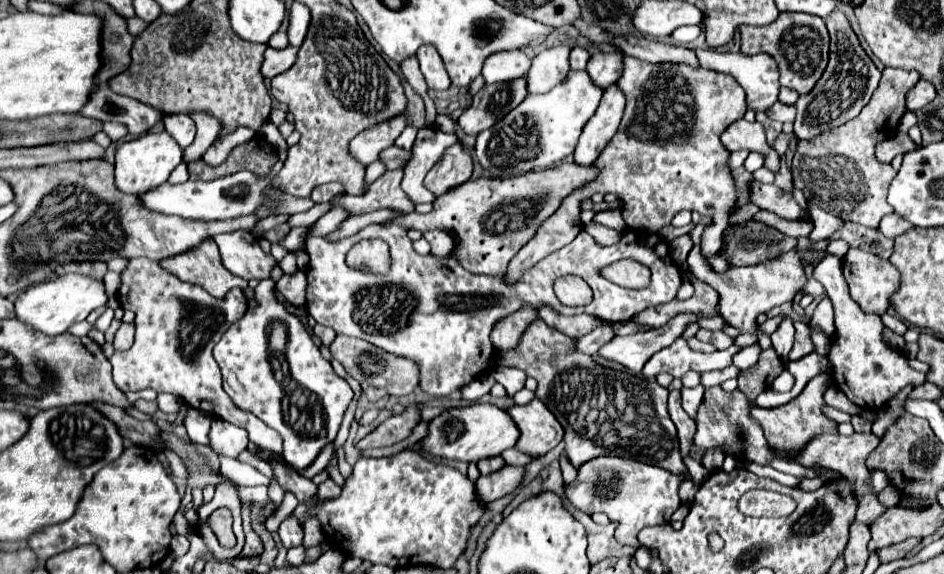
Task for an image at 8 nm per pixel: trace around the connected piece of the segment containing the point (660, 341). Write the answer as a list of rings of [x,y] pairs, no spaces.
[[[679,313],[665,327],[651,329],[649,333],[637,333],[629,337],[615,337],[611,343],[601,347],[599,355],[605,359],[613,359],[633,373],[641,373],[647,359],[659,349],[671,345],[677,337],[683,335],[689,323],[697,323],[701,315],[697,313]]]

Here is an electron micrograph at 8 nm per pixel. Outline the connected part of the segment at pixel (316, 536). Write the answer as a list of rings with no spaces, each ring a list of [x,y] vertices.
[[[317,517],[309,519],[309,521],[303,525],[303,529],[305,529],[305,539],[303,539],[303,545],[305,545],[305,547],[313,547],[313,545],[323,543],[325,537],[323,537],[323,529],[321,529]]]

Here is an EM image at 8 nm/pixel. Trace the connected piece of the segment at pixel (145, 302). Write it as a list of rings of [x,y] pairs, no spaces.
[[[137,257],[123,271],[119,301],[125,309],[137,313],[135,345],[129,351],[113,353],[113,381],[121,391],[141,391],[153,387],[157,393],[173,393],[193,409],[217,415],[233,425],[247,429],[249,441],[271,453],[281,453],[283,439],[253,413],[237,409],[221,387],[221,369],[211,355],[221,333],[229,329],[247,311],[247,299],[241,289],[231,289],[225,299],[211,297],[203,287],[191,285],[165,271],[157,261]]]

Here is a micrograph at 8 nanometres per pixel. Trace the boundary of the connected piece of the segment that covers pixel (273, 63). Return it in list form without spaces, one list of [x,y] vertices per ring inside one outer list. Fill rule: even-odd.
[[[287,45],[285,49],[271,49],[267,47],[265,51],[265,61],[263,61],[263,67],[261,67],[261,73],[265,79],[273,79],[275,75],[287,71],[295,59],[297,59],[297,51],[293,45]]]

